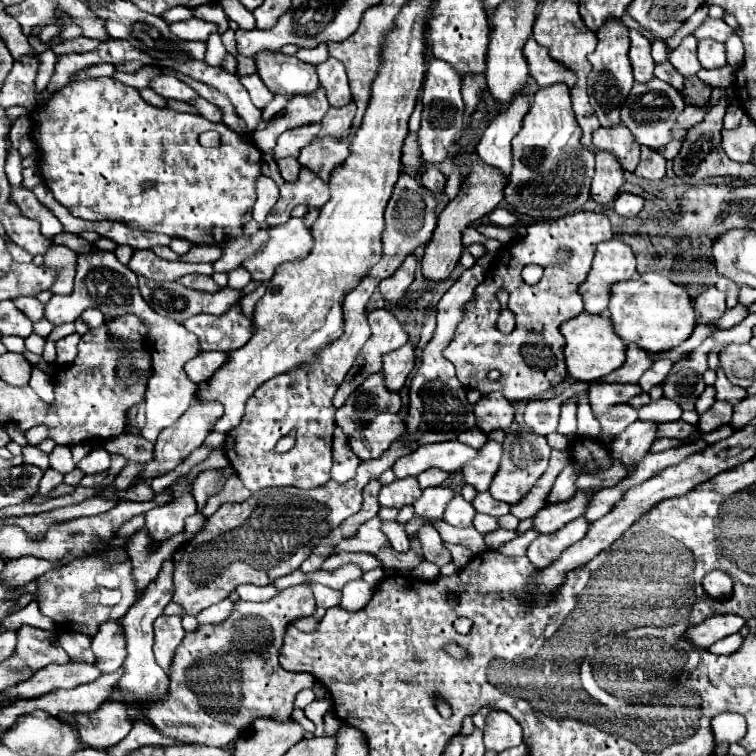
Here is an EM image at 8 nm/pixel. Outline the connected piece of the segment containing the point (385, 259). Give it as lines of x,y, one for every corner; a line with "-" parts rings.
400,176
400,180
394,186
394,194
386,206
384,212
384,220
386,220
386,228
382,234
382,258
380,262
368,272
368,276
374,282
374,288
378,286
380,280
392,276
398,266
404,262
406,256
416,254
418,246
426,246
432,238
432,232
436,228
436,200
434,194
428,192
416,178
410,176

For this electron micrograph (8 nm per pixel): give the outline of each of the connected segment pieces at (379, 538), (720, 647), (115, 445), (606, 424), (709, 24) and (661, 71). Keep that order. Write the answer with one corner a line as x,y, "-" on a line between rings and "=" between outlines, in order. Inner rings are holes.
372,518
372,520
364,522
358,528
358,534
352,536
352,538
340,540
338,546
334,548
334,552
368,552
368,554
376,554
388,542
388,538
380,530
380,526
382,526
380,518
=
740,634
726,636
724,640
712,644
712,650
710,650
710,652
712,652
712,654
732,654
732,652
736,652
736,648
740,648
742,640
744,640
744,638
740,638
-
714,648
716,648
716,650
714,650
=
132,434
110,438
104,442
103,447
110,454
120,454
126,460
136,462
136,464
146,464
148,460
152,460
152,452
154,452
152,442
144,438
136,438
=
622,402
622,404
614,404
608,412
598,414
596,418
598,418
604,434
618,436
626,426
630,426
638,418
638,412
630,404
=
706,18
702,22
702,26
698,26
694,30
694,36
698,40
712,38
712,40
718,40
718,42
726,42
730,34
732,34
732,28
724,20
714,20
714,18
=
666,60
666,62
660,62
660,64
656,64
656,68
654,68
654,76
656,78
660,78
660,80
666,80
668,84
672,84
676,90
680,90
680,88
684,88
684,76
682,74
678,74
676,72
676,68

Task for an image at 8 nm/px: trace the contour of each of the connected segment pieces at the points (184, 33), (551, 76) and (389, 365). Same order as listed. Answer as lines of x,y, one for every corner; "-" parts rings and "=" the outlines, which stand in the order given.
190,18
182,22
172,22
172,32
184,40
208,40
212,32
218,30
218,24
200,20
200,18
=
534,38
528,40
524,46
524,56
530,66
530,74
536,78
540,86
550,86
556,82
564,82
570,88
576,84
576,74
568,68
564,68
560,62
556,62
550,54
548,48
538,46
=
404,344
402,348
388,352
384,356
384,378
388,388
392,388
394,392
400,392
412,366
414,366
414,346
412,344

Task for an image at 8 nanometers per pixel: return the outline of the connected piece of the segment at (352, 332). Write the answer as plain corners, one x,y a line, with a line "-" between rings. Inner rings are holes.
360,282
344,300
344,334
316,352
312,362
300,364
290,372
284,372
262,384
250,396
242,422
226,434
222,450
224,454
228,452
226,456
232,468
250,492
272,486
318,488
330,480
336,412
332,398
352,368
358,350
370,336
364,310
374,288
370,290
364,284
366,282
-
292,430
296,430
296,446
286,454
276,454
274,444

